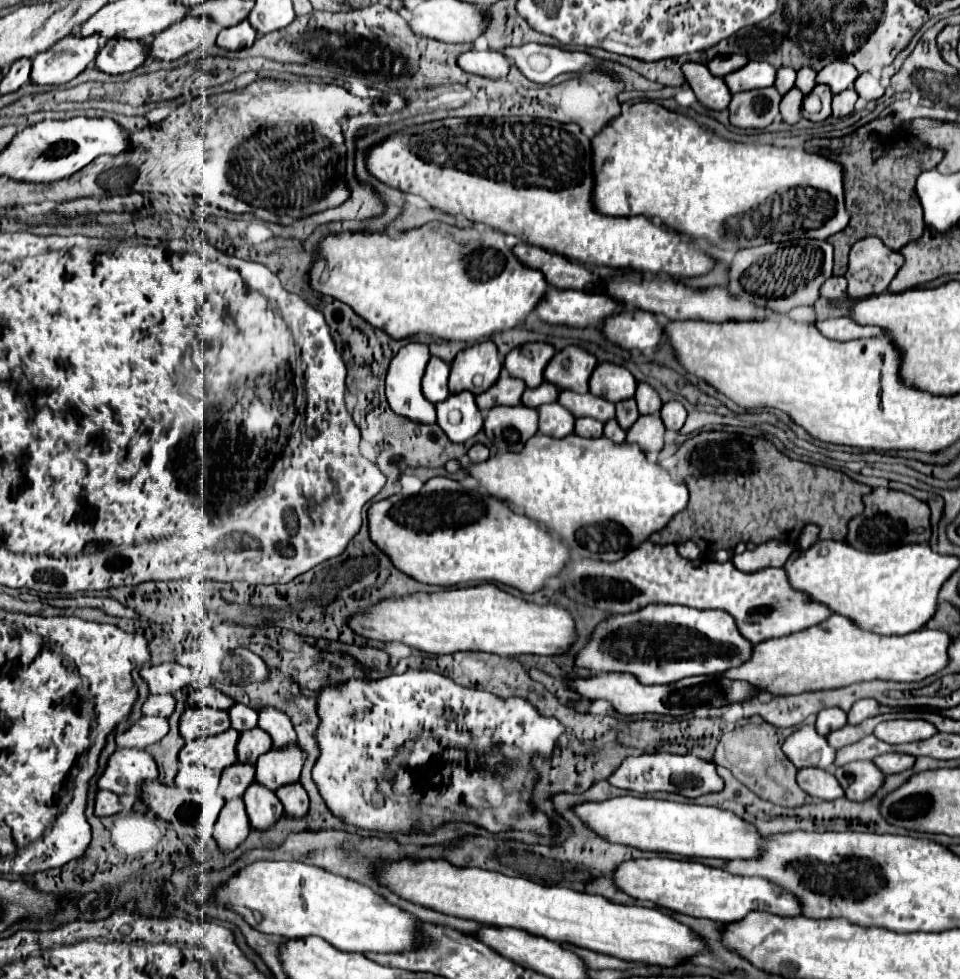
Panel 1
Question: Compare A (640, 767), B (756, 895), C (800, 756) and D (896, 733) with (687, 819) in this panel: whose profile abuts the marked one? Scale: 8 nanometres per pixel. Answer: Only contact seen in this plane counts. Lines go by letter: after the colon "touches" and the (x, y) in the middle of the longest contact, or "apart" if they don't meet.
A: touches (636, 794)
B: touches (676, 856)
C: apart
D: apart

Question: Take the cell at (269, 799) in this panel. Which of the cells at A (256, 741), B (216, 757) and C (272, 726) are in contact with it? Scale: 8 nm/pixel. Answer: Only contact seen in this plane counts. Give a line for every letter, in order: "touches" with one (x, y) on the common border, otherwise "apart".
A: apart
B: apart
C: apart

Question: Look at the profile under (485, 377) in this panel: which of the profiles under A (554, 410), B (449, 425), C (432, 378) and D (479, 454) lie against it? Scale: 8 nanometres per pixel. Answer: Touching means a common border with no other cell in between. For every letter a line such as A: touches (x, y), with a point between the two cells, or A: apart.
A: apart
B: touches (464, 390)
C: touches (448, 378)
D: apart

